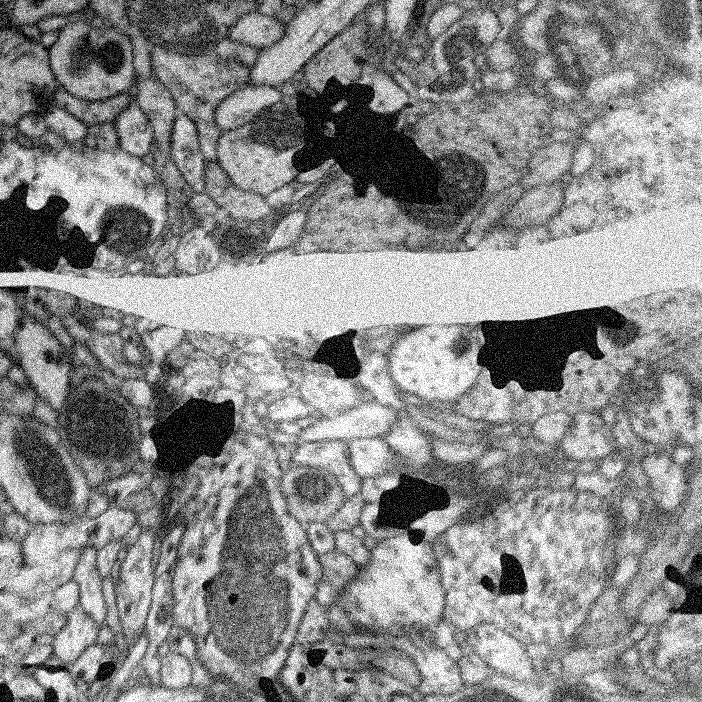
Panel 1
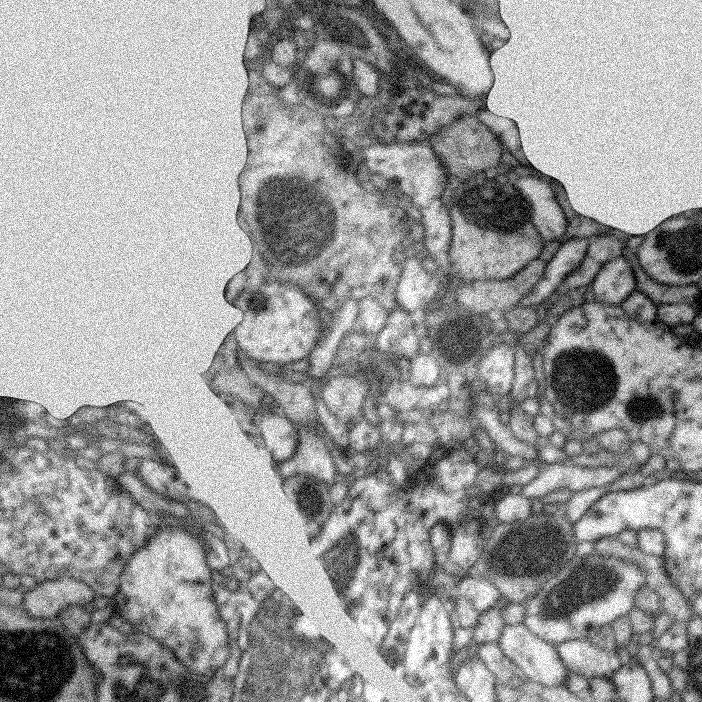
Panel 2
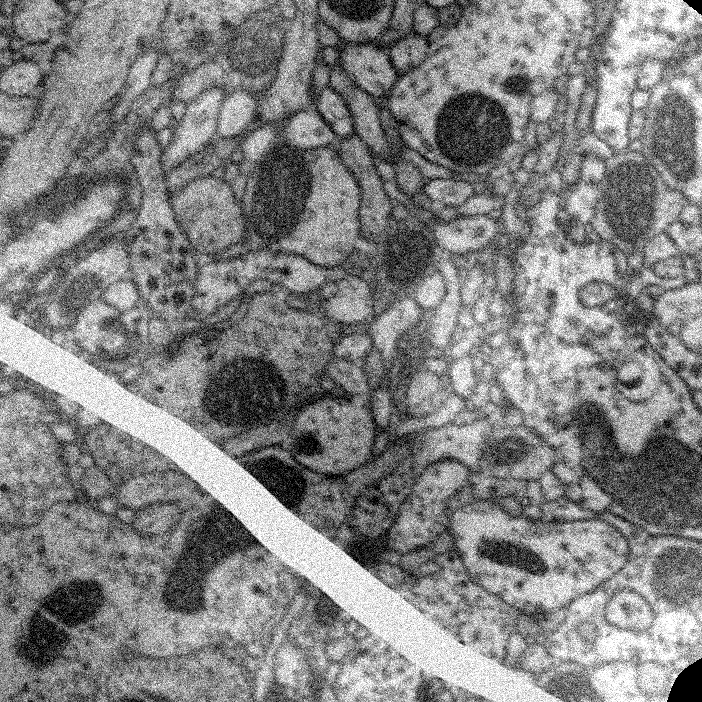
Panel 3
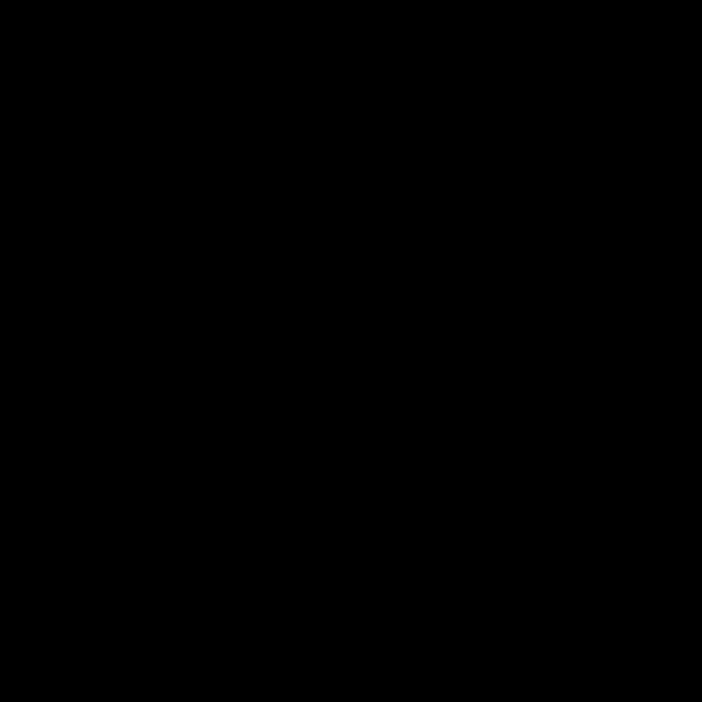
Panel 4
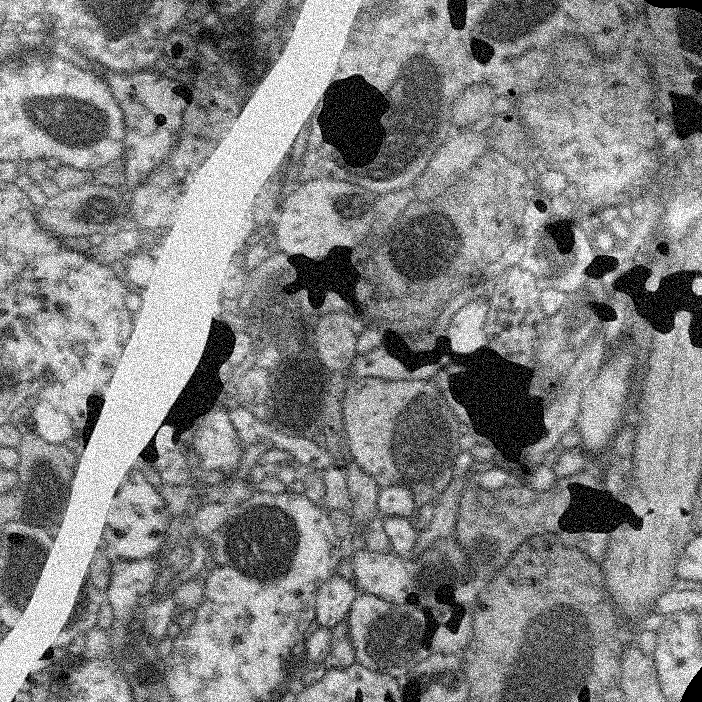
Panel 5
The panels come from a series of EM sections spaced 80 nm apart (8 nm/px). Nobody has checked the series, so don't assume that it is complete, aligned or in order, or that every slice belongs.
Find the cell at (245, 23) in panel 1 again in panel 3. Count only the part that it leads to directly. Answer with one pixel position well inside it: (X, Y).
(197, 129)

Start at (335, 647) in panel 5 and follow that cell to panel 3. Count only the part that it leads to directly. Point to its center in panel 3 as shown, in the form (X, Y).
(407, 1)

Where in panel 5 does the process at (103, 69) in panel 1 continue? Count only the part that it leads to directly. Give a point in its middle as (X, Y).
(391, 640)

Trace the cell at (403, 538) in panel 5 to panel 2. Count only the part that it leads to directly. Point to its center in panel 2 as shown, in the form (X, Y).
(572, 253)

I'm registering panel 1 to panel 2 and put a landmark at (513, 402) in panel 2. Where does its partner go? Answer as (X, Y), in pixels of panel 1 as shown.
(167, 268)

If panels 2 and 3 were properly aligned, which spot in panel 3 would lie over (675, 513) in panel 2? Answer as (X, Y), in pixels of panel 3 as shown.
(625, 56)

